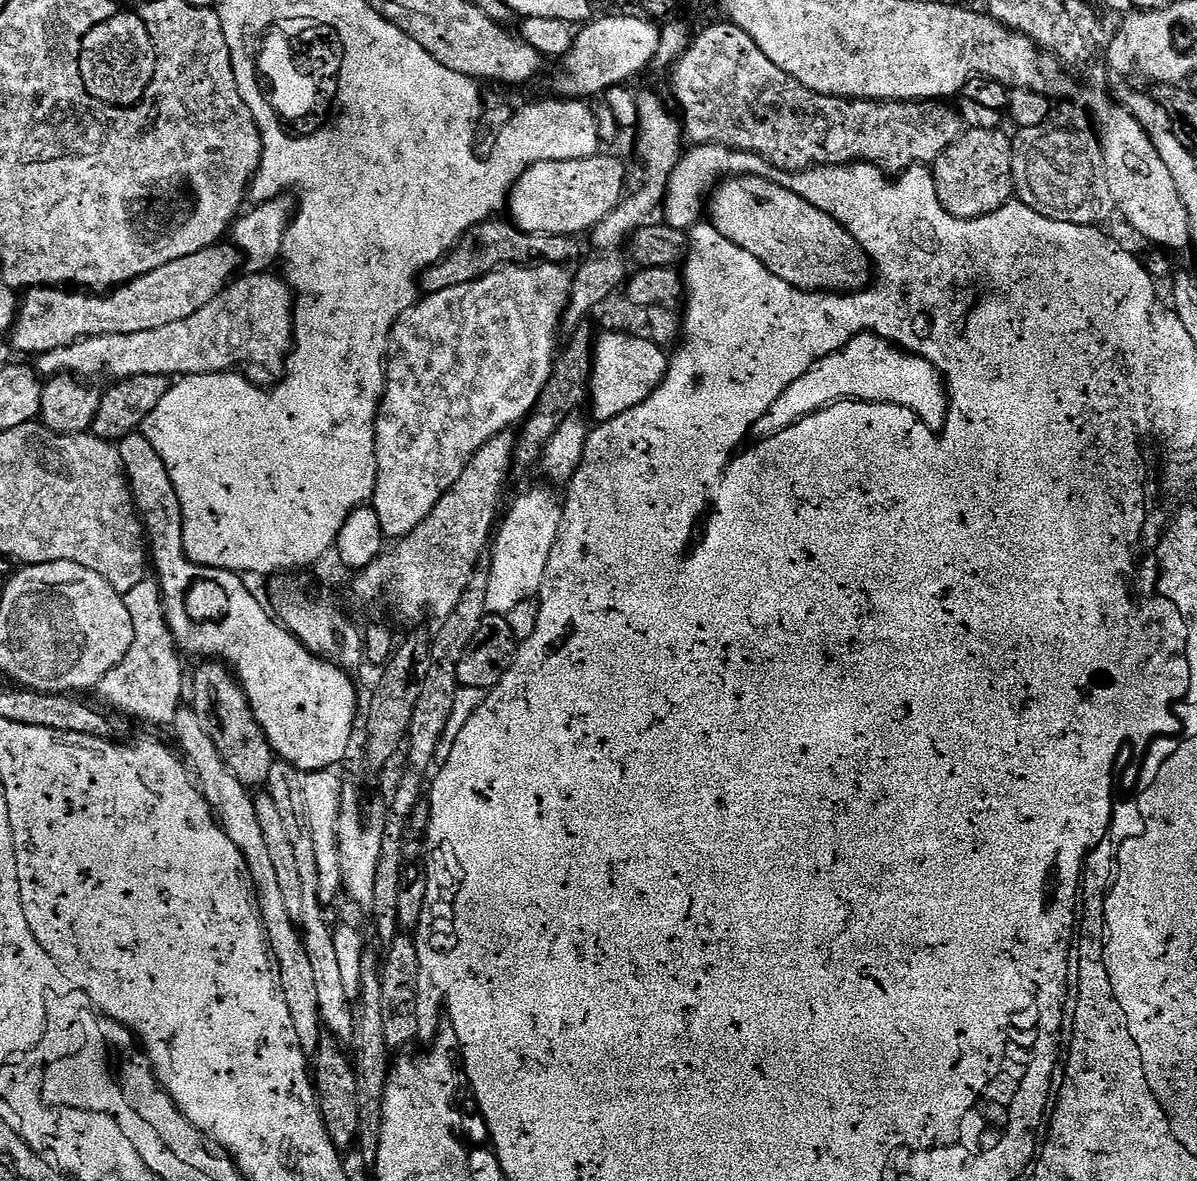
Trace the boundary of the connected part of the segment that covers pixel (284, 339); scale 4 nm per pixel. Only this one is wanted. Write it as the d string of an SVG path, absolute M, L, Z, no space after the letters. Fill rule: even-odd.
M279 275L276 276L244 276L233 279L228 287L215 296L210 303L202 306L202 310L198 310L194 314L190 314L188 318L182 318L182 322L170 322L170 326L158 326L158 330L142 330L142 334L106 334L105 336L87 336L84 340L76 340L70 346L65 348L54 348L49 352L39 353L38 362L35 361L34 367L41 377L51 378L61 374L79 374L81 377L88 376L112 376L116 380L125 380L131 376L138 374L158 374L159 376L167 376L169 378L183 378L185 376L197 376L198 374L214 374L215 372L233 371L234 365L249 380L251 384L259 384L261 386L272 386L283 377L288 363L288 354L292 351L294 343L294 329L292 327L292 309L294 307L294 296L290 291L287 283Z

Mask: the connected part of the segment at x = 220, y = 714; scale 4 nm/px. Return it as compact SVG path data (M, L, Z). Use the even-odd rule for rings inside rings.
M204 662L204 665L196 672L196 677L190 680L190 701L191 707L199 714L200 719L204 722L204 727L214 738L214 742L220 751L220 757L230 766L230 770L242 782L244 787L249 790L259 789L267 785L268 775L274 763L274 753L270 742L264 736L264 731L260 728L260 723L254 718L251 708L248 707L248 699L244 693L244 688L239 680L223 663Z

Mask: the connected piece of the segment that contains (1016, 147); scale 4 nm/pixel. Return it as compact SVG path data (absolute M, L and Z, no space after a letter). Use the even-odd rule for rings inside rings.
M1064 102L1061 108L1053 107L1049 116L1041 125L1030 126L1029 128L1021 128L1012 136L1012 187L1014 196L1019 203L1030 206L1030 210L1034 210L1038 214L1042 214L1051 220L1058 222L1070 222L1071 224L1091 224L1093 226L1104 226L1111 216L1117 211L1114 202L1114 194L1110 194L1110 182L1106 178L1106 166L1104 165L1104 155L1100 149L1100 138L1094 127L1093 121L1090 119L1089 113L1083 107L1075 108L1074 105L1068 104L1072 102Z

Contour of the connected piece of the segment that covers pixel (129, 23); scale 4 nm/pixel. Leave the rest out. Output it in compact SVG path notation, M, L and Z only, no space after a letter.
M114 14L108 20L93 25L83 38L79 54L79 73L83 86L91 97L116 108L132 108L139 102L153 81L157 69L157 50L144 28L144 20L138 14Z

